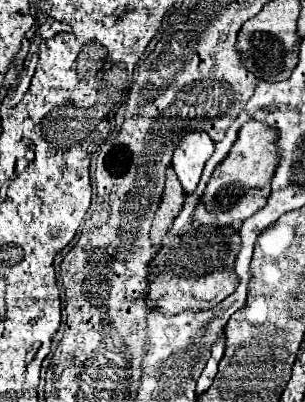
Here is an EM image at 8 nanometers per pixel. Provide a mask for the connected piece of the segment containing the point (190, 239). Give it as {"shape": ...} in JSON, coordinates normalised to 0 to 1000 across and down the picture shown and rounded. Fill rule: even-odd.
{"shape":[[[636,560],[630,575],[584,590],[570,609],[531,609],[492,649],[485,744],[511,749],[511,769],[538,784],[597,774],[662,774],[715,759],[780,709],[767,649],[780,639],[780,565],[721,560]]]}

